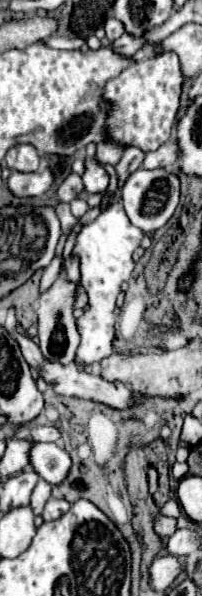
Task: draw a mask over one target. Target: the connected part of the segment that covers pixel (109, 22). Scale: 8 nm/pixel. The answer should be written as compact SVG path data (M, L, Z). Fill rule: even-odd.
M107 17L105 23L103 23L103 27L105 27L105 33L107 33L109 41L115 41L115 39L119 39L125 33L123 23L119 19L115 19L115 17Z

